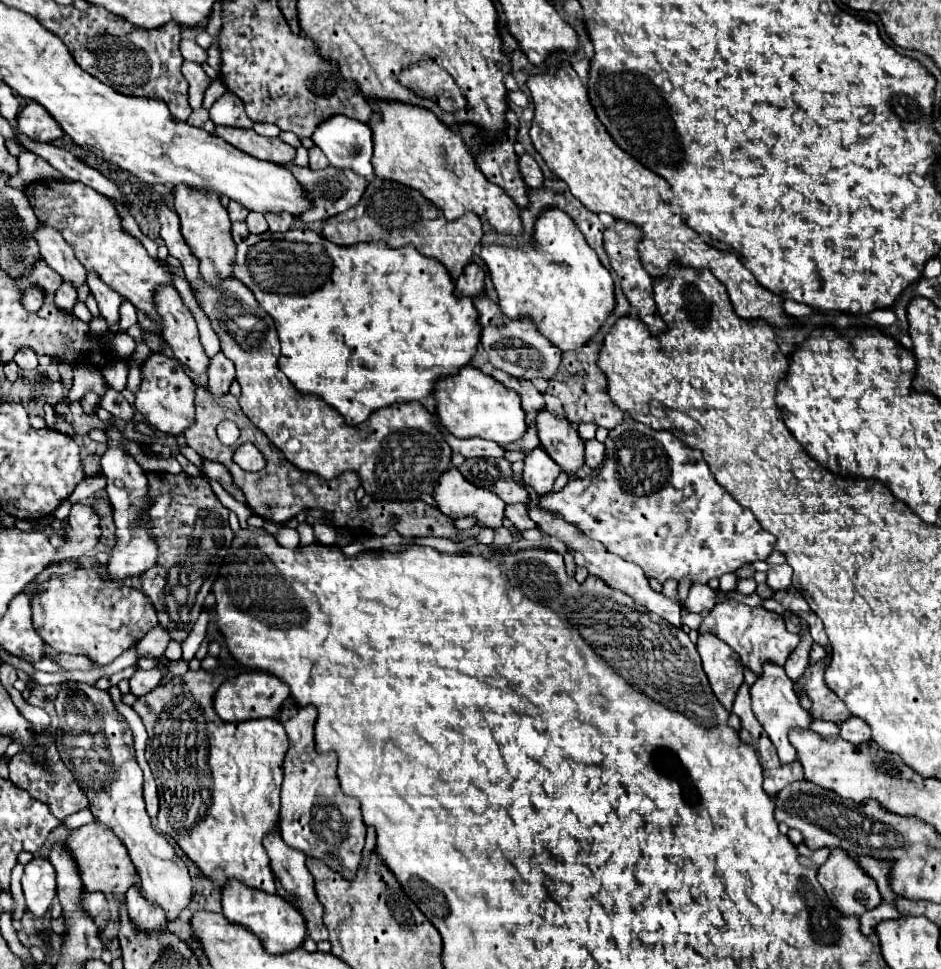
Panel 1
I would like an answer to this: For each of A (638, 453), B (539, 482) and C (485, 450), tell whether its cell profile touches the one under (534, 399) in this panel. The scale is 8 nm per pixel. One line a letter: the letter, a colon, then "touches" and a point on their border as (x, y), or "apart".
A: apart
B: apart
C: apart

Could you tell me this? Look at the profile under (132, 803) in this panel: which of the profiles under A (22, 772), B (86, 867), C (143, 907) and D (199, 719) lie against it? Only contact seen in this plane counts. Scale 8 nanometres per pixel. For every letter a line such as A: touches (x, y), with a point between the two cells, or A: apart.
A: touches (70, 771)
B: touches (123, 844)
C: touches (151, 901)
D: touches (160, 832)

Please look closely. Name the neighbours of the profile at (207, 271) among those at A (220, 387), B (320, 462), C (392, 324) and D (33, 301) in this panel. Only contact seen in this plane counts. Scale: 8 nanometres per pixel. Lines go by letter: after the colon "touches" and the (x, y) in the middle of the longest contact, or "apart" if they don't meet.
A: apart
B: touches (196, 256)
C: touches (234, 259)
D: apart

